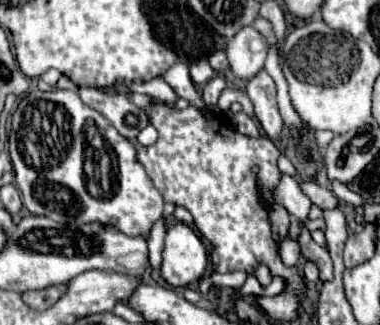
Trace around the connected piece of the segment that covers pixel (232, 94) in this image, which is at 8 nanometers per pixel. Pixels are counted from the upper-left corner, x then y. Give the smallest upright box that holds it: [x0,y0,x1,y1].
[218,88,254,116]

